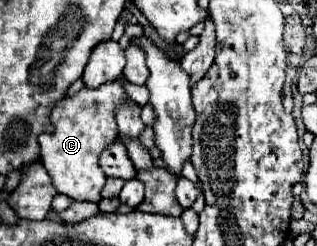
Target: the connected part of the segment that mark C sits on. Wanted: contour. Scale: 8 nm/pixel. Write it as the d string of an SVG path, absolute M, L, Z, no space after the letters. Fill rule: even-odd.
M120 80L104 84L98 90L82 88L76 96L60 100L52 110L52 134L42 134L38 138L42 148L42 164L48 170L52 184L58 194L66 194L78 202L100 202L102 188L106 182L106 174L98 166L98 156L106 144L118 138L118 126L114 118L114 110L126 100L126 92Z

